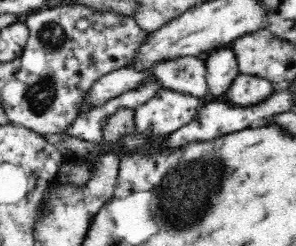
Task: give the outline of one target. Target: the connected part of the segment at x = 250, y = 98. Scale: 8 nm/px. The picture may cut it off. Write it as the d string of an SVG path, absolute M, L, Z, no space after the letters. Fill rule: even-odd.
M240 73L230 82L224 96L234 105L252 106L262 102L262 98L268 98L274 92L274 88L275 84L269 80Z

